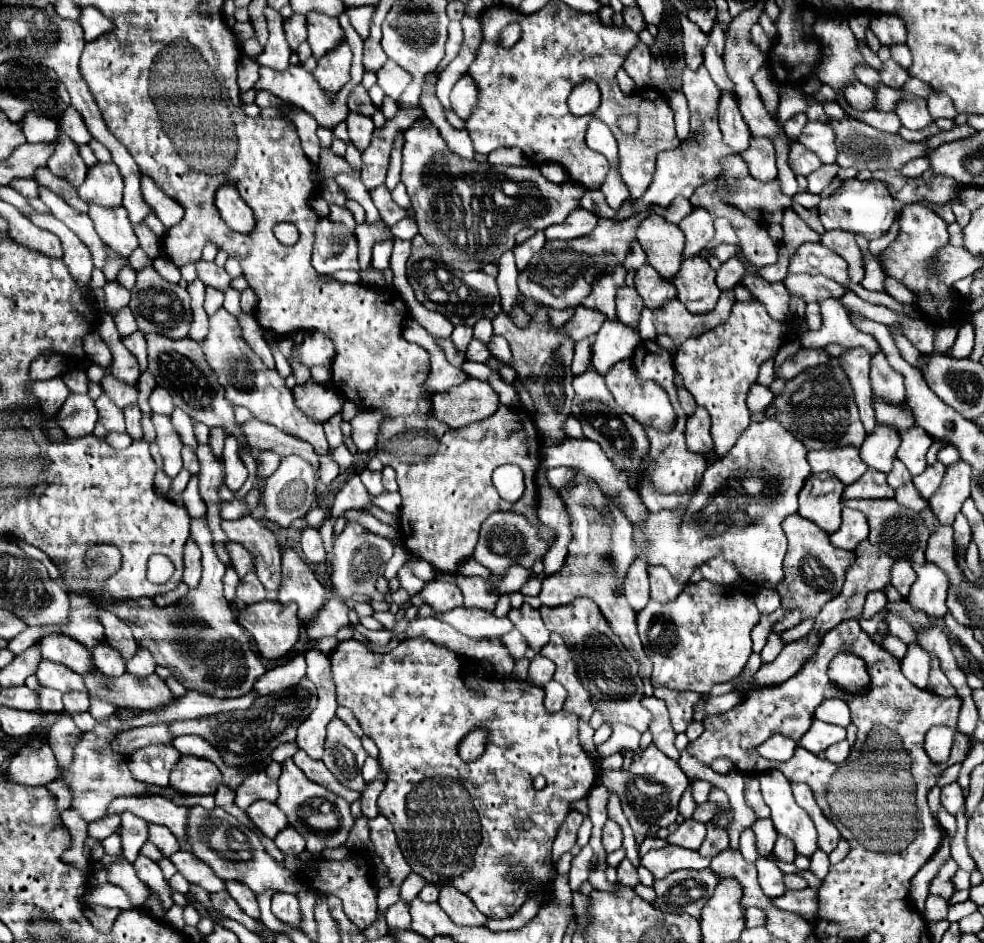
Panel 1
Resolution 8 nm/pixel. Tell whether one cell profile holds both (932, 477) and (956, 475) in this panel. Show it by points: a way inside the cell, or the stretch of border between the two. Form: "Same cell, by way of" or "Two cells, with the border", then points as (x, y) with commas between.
Two cells, with the border (928, 501), (936, 495), (937, 490), (941, 487), (946, 467)

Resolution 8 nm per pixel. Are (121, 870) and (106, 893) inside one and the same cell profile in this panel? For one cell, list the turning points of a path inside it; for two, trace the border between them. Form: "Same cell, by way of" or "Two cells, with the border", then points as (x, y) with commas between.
Two cells, with the border (108, 883), (114, 884), (115, 886), (122, 888), (129, 895), (131, 902), (133, 902), (133, 904), (135, 905), (135, 909)

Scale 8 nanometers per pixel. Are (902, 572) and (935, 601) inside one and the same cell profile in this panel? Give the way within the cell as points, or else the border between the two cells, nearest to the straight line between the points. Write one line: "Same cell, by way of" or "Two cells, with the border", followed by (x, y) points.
Two cells, with the border (908, 597), (911, 586), (913, 585), (915, 579), (914, 570), (911, 566), (910, 560)

